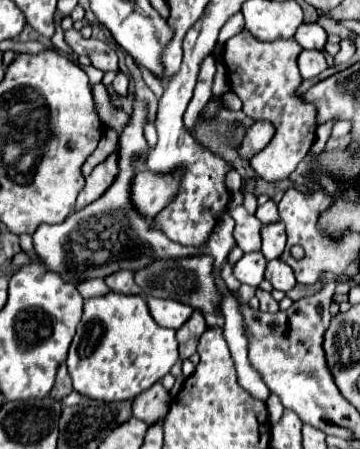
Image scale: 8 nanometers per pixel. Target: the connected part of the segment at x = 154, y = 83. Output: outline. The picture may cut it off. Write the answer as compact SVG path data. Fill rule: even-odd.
M137 63L136 66L140 69L146 85L150 88L150 90L152 90L152 92L158 99L161 98L164 93L162 82L157 77L155 77L148 69L138 65Z

